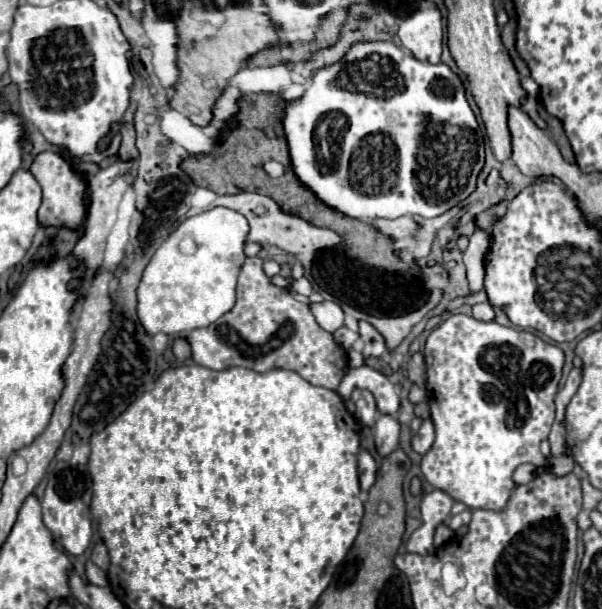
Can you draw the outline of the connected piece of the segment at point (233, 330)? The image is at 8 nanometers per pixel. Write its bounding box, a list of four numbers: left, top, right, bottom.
[188,258,346,390]

